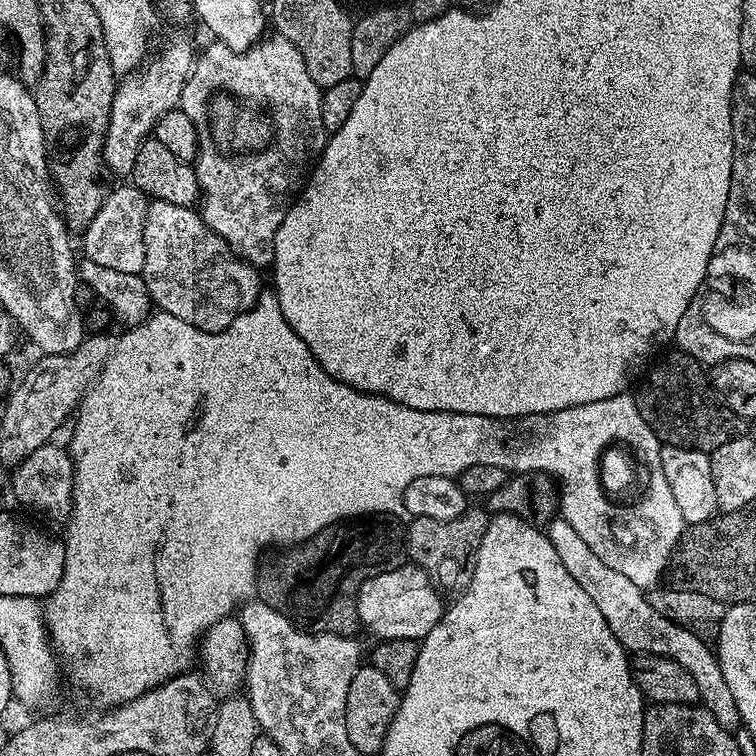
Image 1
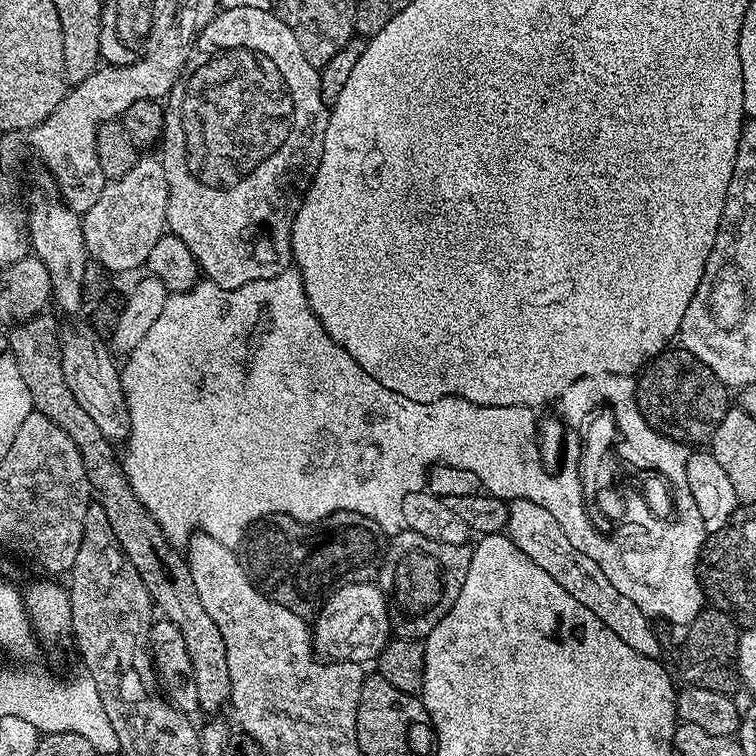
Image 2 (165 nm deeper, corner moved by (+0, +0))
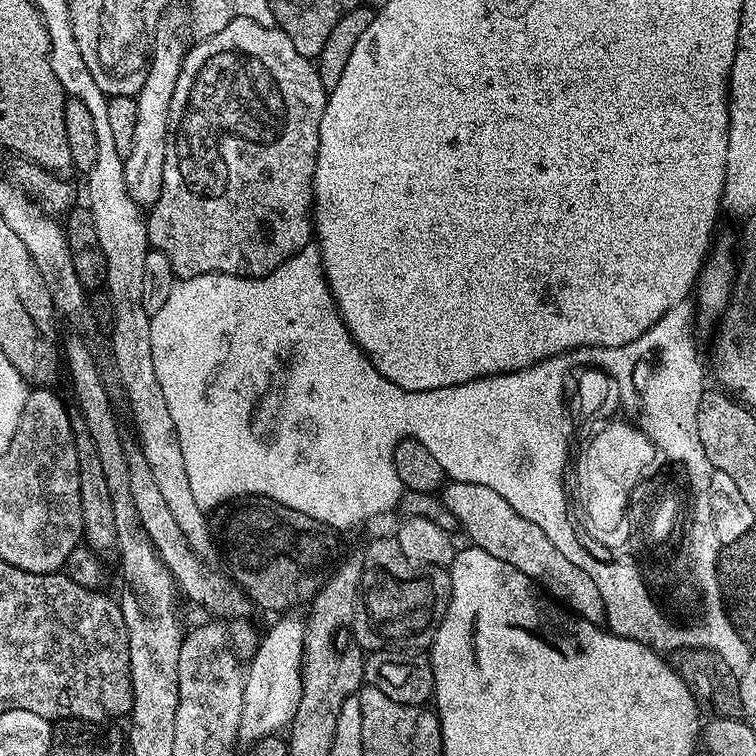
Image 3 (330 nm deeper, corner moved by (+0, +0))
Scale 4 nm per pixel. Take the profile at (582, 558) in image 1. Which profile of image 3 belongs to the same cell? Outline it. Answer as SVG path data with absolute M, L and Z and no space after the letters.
M453 480L445 483L442 489L442 501L445 508L452 513L453 519L462 526L470 536L475 547L484 549L488 554L510 563L536 581L555 601L570 609L575 615L582 616L591 624L603 625L605 612L602 594L595 582L585 570L581 570L559 553L554 542L546 537L536 523L522 518L516 510L490 486L478 486L474 482Z

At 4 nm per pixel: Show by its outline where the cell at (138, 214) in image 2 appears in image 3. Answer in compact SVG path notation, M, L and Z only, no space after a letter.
M172 14L160 18L156 28L156 39L152 46L152 58L148 62L146 82L134 98L138 106L138 122L134 126L134 146L128 156L123 157L125 166L126 190L130 198L139 206L151 206L160 197L162 190L162 170L166 162L170 143L170 117L172 115L172 95L174 86L178 86L178 74L184 64L186 43L176 29L176 20Z

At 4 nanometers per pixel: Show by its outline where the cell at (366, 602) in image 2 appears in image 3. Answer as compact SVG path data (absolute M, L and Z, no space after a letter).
M288 614L277 620L280 621L265 634L264 641L255 645L250 656L252 662L246 666L240 740L248 743L248 746L279 733L279 728L287 729L291 725L298 698L302 694L305 621L301 617L299 620L296 614Z

